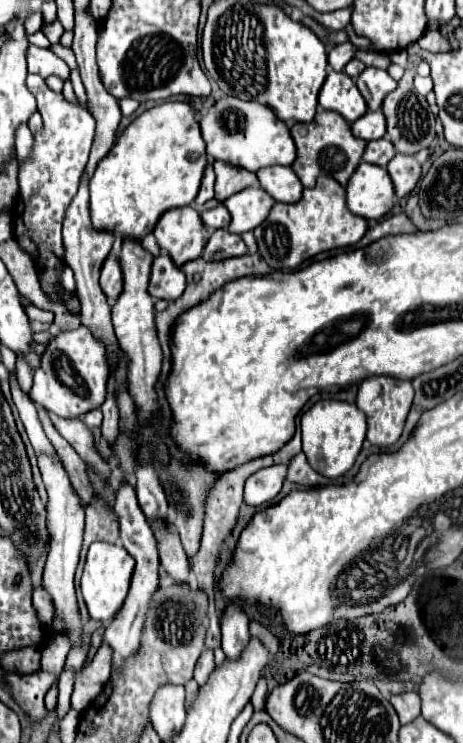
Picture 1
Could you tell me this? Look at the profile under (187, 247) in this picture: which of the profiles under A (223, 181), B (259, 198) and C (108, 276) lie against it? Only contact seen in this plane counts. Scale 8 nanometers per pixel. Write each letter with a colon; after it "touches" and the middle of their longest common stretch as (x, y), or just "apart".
A: apart
B: apart
C: apart

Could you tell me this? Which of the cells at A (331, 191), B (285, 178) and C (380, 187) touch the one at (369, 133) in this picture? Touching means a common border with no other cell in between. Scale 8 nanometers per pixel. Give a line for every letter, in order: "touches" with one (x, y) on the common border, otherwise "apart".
A: apart
B: apart
C: apart

